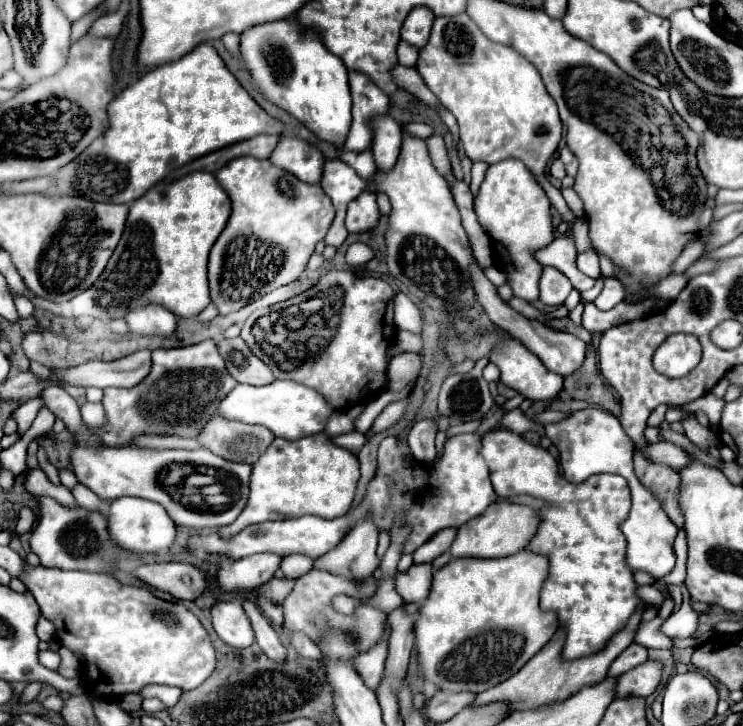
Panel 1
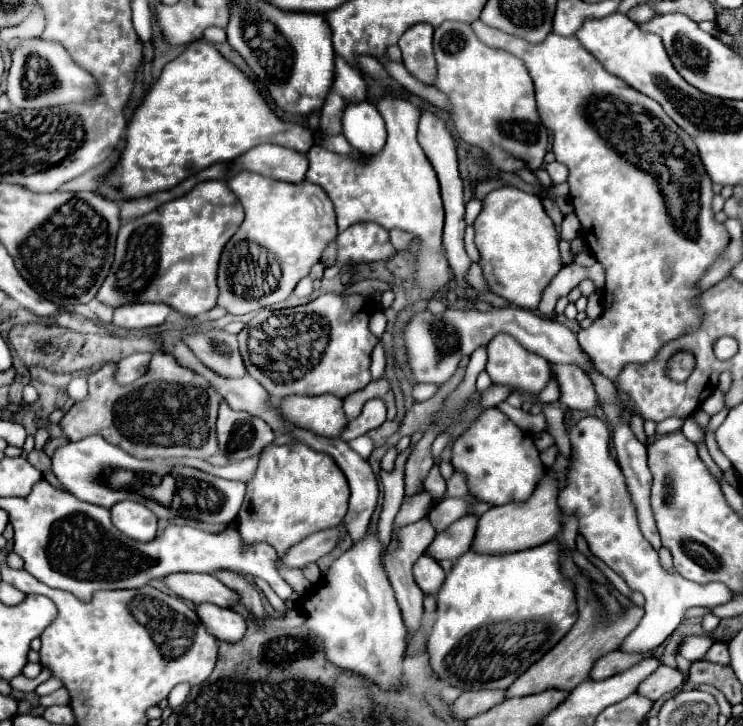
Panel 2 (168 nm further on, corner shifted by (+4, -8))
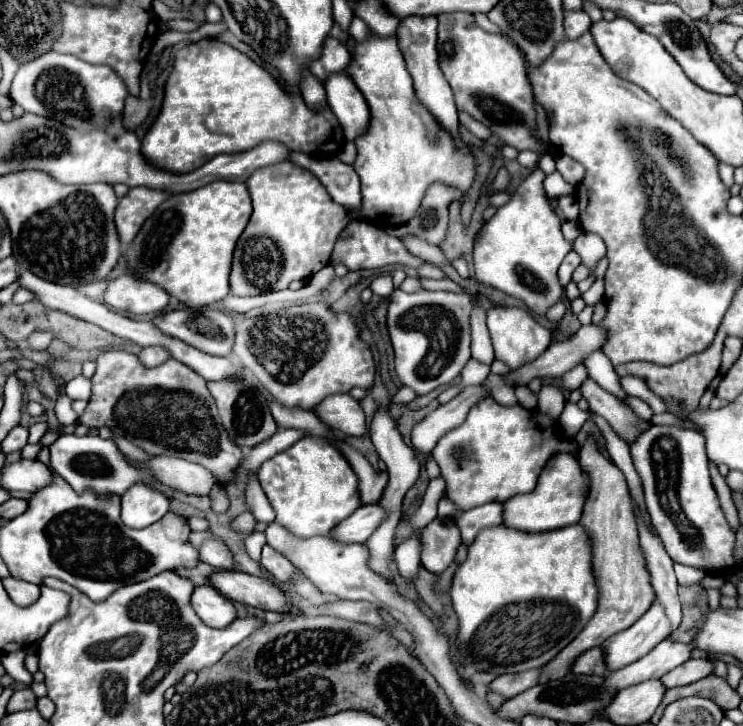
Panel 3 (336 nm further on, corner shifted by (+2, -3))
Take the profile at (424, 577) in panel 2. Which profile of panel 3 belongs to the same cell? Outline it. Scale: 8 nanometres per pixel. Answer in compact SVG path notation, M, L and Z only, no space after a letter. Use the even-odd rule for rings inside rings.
M434 518L434 522L422 530L422 566L434 574L442 574L454 562L460 544L462 538L458 534L458 526L454 526L454 518Z

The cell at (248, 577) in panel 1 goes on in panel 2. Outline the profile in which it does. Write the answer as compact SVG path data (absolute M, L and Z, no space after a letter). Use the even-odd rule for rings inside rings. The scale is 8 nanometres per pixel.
M328 529L328 531L320 531L314 533L310 537L306 537L304 541L296 543L294 547L290 547L282 557L276 559L276 567L304 567L306 563L316 561L318 557L326 555L332 551L332 547L338 541L338 529Z

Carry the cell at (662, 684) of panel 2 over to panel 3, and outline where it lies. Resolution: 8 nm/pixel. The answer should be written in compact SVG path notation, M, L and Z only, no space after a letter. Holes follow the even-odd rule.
M702 658L702 660L688 660L682 666L670 670L668 674L662 676L662 682L666 688L674 688L674 686L684 686L684 684L692 684L698 682L702 678L706 678L706 674L714 672L714 664L710 658Z

